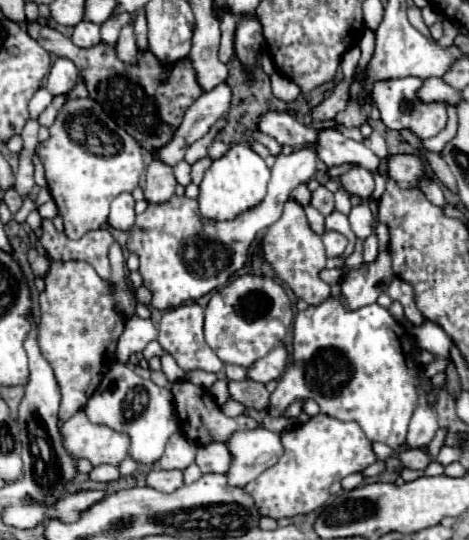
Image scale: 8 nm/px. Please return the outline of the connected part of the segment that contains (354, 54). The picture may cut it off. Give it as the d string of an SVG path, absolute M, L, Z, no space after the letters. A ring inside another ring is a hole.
M358 47L348 49L348 53L342 59L342 71L344 71L344 79L342 81L354 81L358 59L360 59L360 49Z

